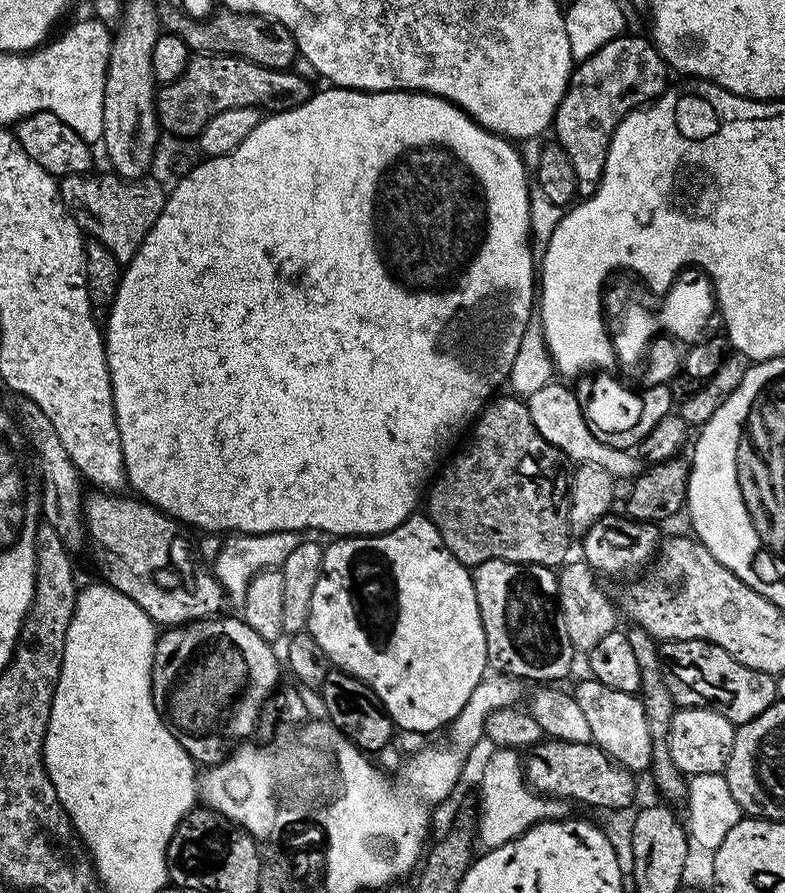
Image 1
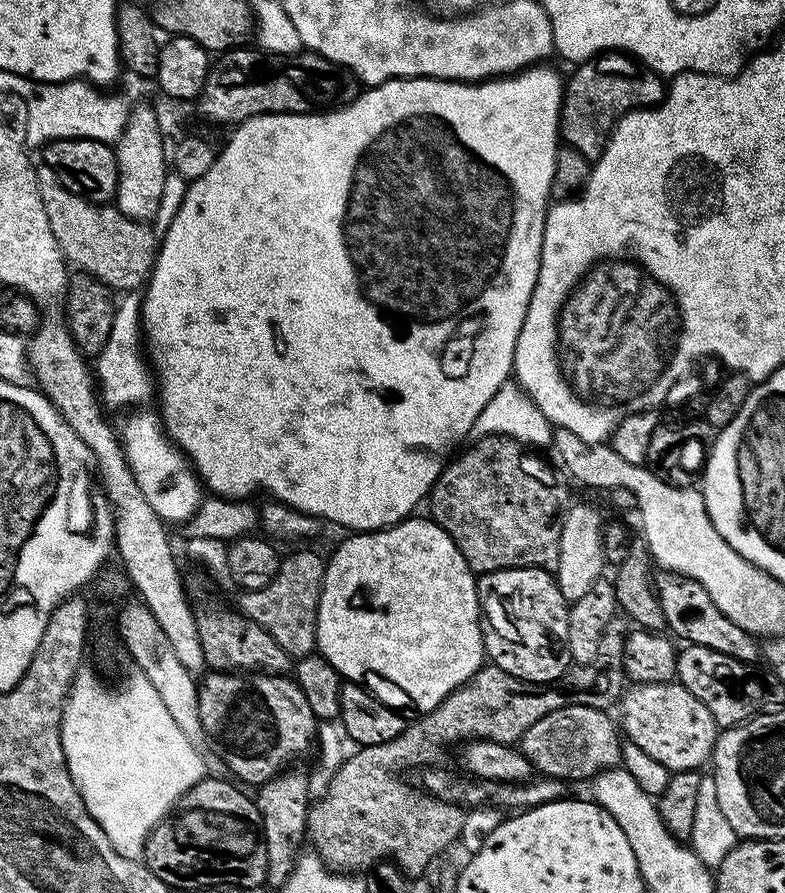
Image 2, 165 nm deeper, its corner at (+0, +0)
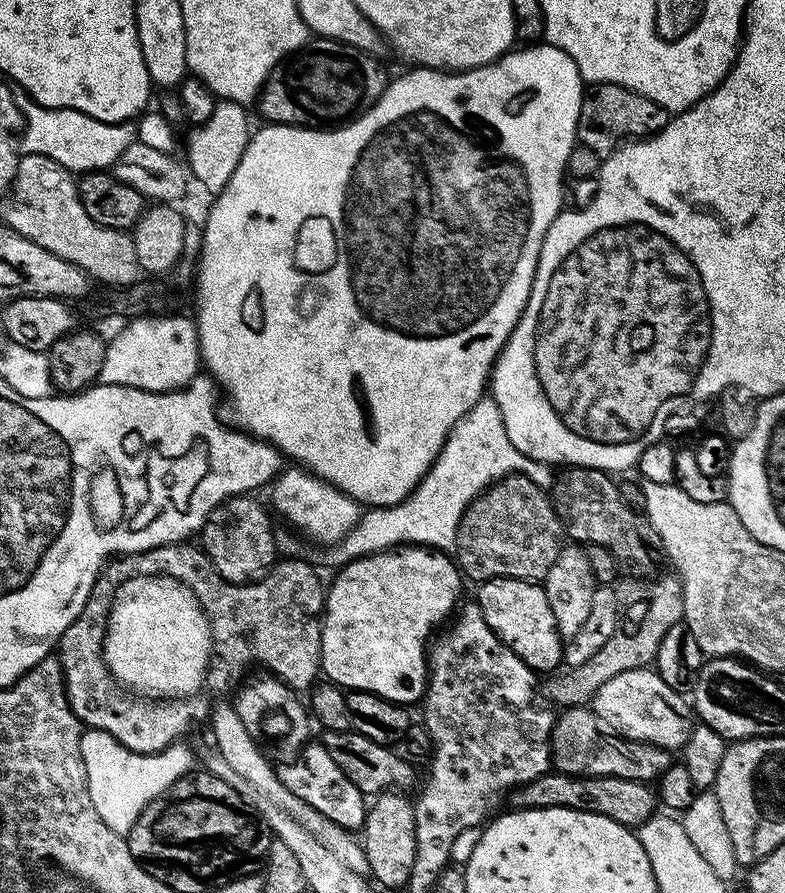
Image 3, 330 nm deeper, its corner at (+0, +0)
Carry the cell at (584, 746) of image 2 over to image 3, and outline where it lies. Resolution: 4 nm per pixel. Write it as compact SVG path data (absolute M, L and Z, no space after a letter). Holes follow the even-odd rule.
M588 706L563 709L552 727L551 767L571 776L613 776L656 782L666 769L673 767L672 756L669 749L619 736Z

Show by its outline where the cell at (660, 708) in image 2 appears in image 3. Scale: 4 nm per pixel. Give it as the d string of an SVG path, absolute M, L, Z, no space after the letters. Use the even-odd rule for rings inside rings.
M651 667L626 670L626 674L610 678L610 682L598 690L590 707L619 736L625 736L628 740L641 740L659 748L683 749L686 738L690 738L692 733L694 712L689 701L681 693L666 686L666 682L662 682L660 675Z

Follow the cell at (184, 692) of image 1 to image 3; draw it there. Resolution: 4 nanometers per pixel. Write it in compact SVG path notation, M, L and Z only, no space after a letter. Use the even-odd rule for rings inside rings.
M309 742L300 749L298 758L291 762L281 763L278 773L283 786L291 794L306 802L314 810L322 814L330 822L347 830L360 830L364 826L364 813L366 811L366 796L361 793L341 767L330 758L330 753L321 742Z

